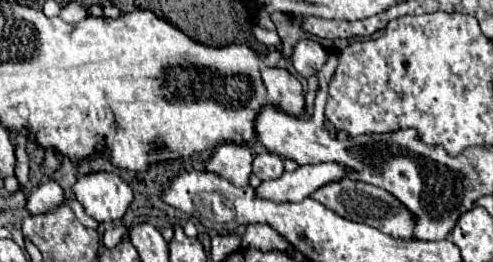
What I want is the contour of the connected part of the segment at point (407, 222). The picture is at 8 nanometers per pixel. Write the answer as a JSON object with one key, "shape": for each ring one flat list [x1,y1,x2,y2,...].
{"shape":[[346,177,346,179,340,179,338,183,328,183,326,187,320,187,312,197,346,219,352,219,356,223,366,223,396,239,406,239,406,241,414,239,414,225,416,225,414,213,382,187,362,183,362,181,352,181]]}

